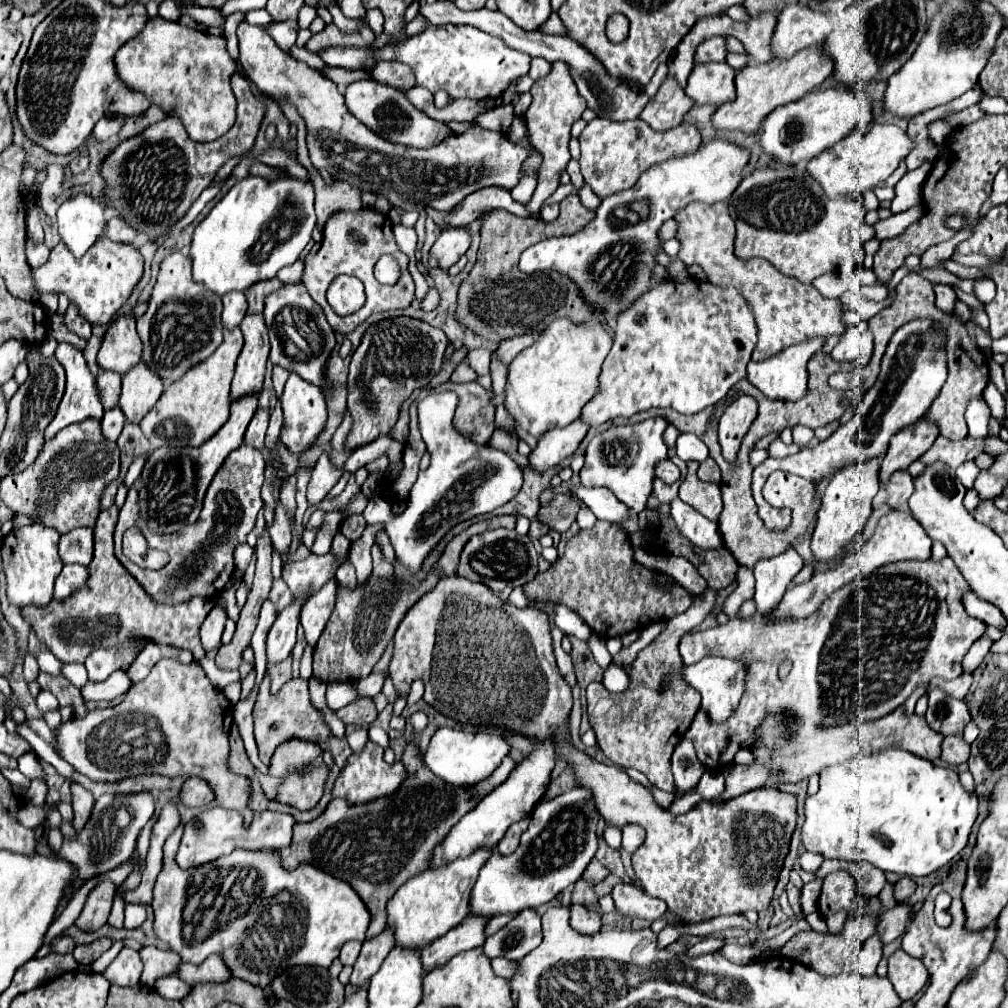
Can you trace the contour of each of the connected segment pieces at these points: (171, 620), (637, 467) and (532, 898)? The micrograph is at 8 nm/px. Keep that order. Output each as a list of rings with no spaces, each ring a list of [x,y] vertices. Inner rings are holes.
[[[111,506],[99,514],[95,524],[95,554],[89,564],[91,576],[83,590],[67,600],[53,600],[51,604],[37,608],[25,606],[23,620],[31,626],[37,638],[51,648],[51,652],[63,662],[83,662],[83,656],[99,648],[121,646],[127,638],[145,638],[160,644],[177,646],[193,652],[194,660],[205,656],[199,630],[209,610],[215,606],[213,600],[193,598],[185,604],[167,606],[153,602],[139,582],[125,570],[125,566],[113,554],[113,530],[117,524],[119,508]]]
[[[649,418],[645,422],[639,422],[637,426],[611,426],[603,434],[595,436],[585,452],[585,466],[581,468],[581,484],[587,488],[605,486],[609,488],[621,502],[631,506],[631,518],[627,518],[623,524],[629,530],[629,534],[637,532],[637,520],[635,514],[641,512],[647,504],[647,498],[653,488],[653,466],[657,458],[667,456],[667,446],[663,444],[663,430],[667,428],[667,422],[663,418]],[[635,428],[643,428],[643,448],[637,444]]]
[[[573,788],[555,796],[553,800],[539,802],[531,814],[529,828],[521,834],[517,850],[509,856],[493,852],[483,864],[479,878],[473,886],[469,900],[469,916],[477,914],[493,918],[499,914],[515,914],[523,908],[537,908],[553,900],[569,884],[577,882],[597,852],[597,820],[599,812],[585,788]]]

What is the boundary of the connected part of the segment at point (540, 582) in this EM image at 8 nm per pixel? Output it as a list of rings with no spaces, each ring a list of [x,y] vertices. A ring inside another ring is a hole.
[[[597,522],[597,526],[591,528],[591,536],[583,530],[569,540],[565,556],[557,558],[547,572],[539,572],[531,582],[527,582],[523,592],[531,602],[551,600],[565,604],[605,640],[633,630],[643,630],[659,620],[673,618],[675,602],[677,614],[683,614],[693,602],[689,592],[669,574],[635,562],[633,546],[625,528],[609,522]]]

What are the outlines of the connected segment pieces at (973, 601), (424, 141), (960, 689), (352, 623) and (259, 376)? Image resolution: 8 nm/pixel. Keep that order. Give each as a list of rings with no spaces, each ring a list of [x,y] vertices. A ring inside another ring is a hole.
[[[973,590],[963,592],[963,606],[967,610],[969,616],[983,620],[985,624],[993,624],[997,628],[1005,626],[1005,616],[1001,614],[1001,610],[997,610],[997,606],[993,606],[991,602],[985,602],[981,598],[977,598],[973,594]]]
[[[357,80],[347,86],[345,90],[345,102],[355,118],[359,118],[365,126],[375,128],[375,134],[401,146],[411,148],[425,148],[435,146],[437,142],[443,142],[443,138],[449,138],[453,130],[439,120],[429,118],[425,112],[417,110],[399,90],[391,90],[385,84],[379,84],[375,80]]]
[[[963,672],[961,677],[956,678],[955,680],[931,680],[931,684],[929,684],[929,690],[933,690],[935,686],[937,688],[941,688],[943,692],[947,692],[949,696],[953,696],[953,698],[965,698],[967,695],[967,690],[969,690],[972,684],[972,675],[970,673]]]
[[[512,514],[493,516],[485,522],[477,522],[477,524],[469,526],[467,530],[457,534],[447,544],[447,548],[441,554],[441,558],[437,560],[433,572],[427,576],[427,580],[417,590],[411,590],[407,584],[401,584],[397,580],[389,582],[389,580],[373,578],[373,576],[369,578],[367,584],[357,586],[355,590],[339,588],[335,610],[333,610],[325,630],[321,632],[321,638],[315,644],[315,650],[313,650],[313,676],[319,678],[321,682],[327,682],[327,684],[329,682],[353,682],[353,680],[369,676],[375,662],[381,658],[385,646],[393,638],[399,622],[409,612],[409,608],[415,606],[421,596],[431,592],[441,578],[449,578],[449,576],[457,574],[459,556],[461,556],[461,550],[467,544],[467,540],[473,535],[489,530],[489,528],[508,527],[514,529],[515,526],[516,517]]]
[[[263,314],[247,316],[239,328],[245,336],[245,346],[237,358],[237,368],[231,384],[231,400],[239,400],[245,394],[261,392],[265,364],[269,358],[269,338]]]

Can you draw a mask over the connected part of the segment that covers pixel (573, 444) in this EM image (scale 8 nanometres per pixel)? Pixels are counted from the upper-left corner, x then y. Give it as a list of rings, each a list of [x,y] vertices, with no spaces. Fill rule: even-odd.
[[[575,420],[565,428],[547,430],[537,440],[537,446],[531,450],[531,454],[527,456],[529,464],[539,474],[545,474],[547,470],[555,468],[561,460],[565,460],[567,456],[571,456],[577,450],[577,446],[585,438],[587,430],[589,430],[589,426],[585,426],[585,422],[581,422],[581,420]]]

